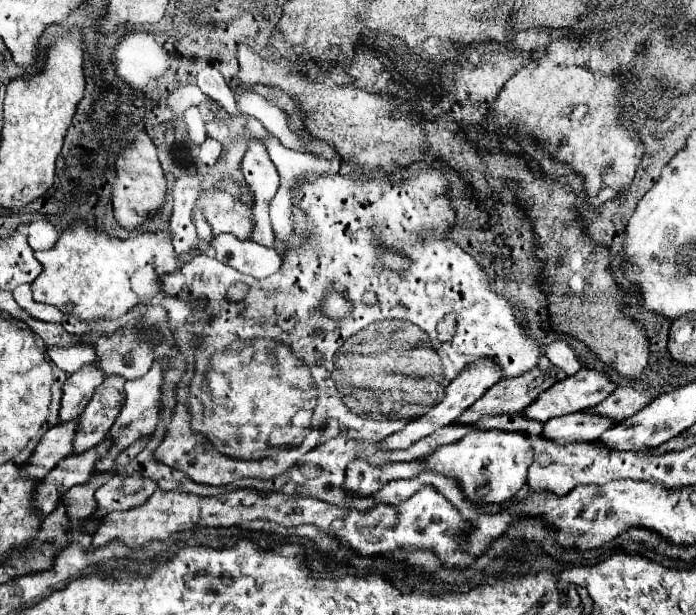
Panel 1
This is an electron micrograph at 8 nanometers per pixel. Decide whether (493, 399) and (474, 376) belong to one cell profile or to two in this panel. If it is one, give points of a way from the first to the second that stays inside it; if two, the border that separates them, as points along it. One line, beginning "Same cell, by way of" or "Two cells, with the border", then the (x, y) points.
Two cells, with the border (456, 422), (458, 416), (461, 416), (463, 411), (471, 407), (475, 401), (478, 401), (503, 377)

